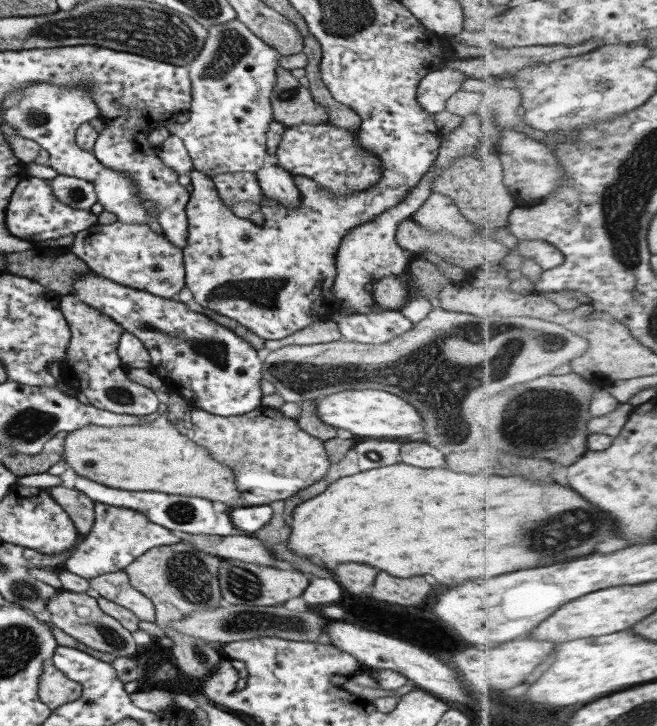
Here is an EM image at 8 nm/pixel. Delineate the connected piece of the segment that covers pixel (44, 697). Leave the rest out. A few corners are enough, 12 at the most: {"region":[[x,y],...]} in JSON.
{"region":[[43,662],[38,699],[51,710],[77,700],[81,684]]}

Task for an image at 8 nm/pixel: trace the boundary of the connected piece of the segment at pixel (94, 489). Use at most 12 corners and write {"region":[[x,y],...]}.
{"region":[[75,476],[94,504],[133,510],[171,532],[235,535],[205,498],[129,491]]}

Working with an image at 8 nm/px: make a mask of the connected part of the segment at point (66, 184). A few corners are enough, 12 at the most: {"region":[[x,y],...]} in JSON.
{"region":[[57,175],[48,183],[65,206],[89,211],[91,181]]}

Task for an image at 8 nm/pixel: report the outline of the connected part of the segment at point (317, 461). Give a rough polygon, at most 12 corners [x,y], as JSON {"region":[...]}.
{"region":[[260,404],[193,408],[191,442],[233,472],[244,507],[323,479],[323,441]]}

